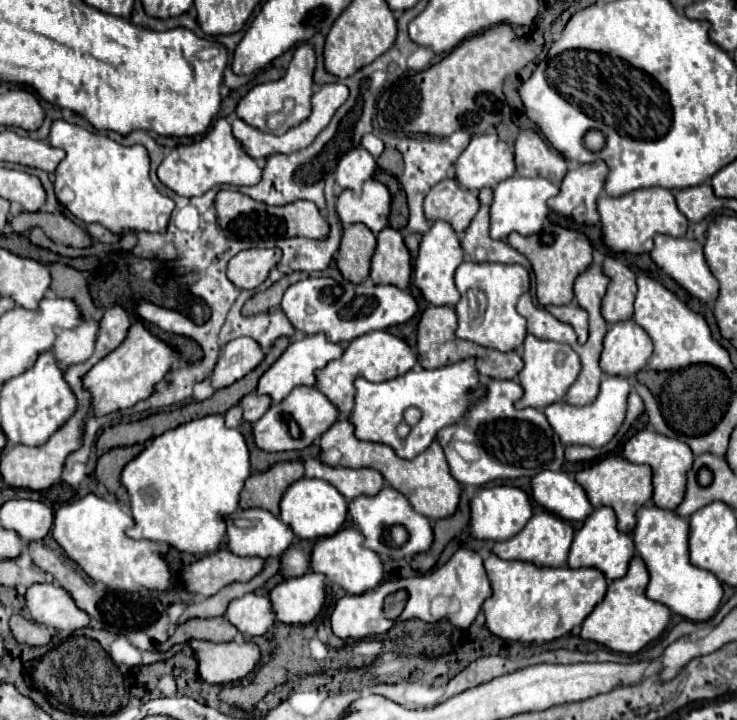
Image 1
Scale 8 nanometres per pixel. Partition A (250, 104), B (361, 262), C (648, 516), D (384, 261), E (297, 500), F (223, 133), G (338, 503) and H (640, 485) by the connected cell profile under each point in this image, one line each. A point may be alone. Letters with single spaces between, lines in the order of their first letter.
A
B
C
D
E G
F
H

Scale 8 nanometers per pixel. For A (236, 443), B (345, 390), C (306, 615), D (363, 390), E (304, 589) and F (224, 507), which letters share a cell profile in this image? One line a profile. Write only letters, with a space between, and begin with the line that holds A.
A F
B
C E
D

